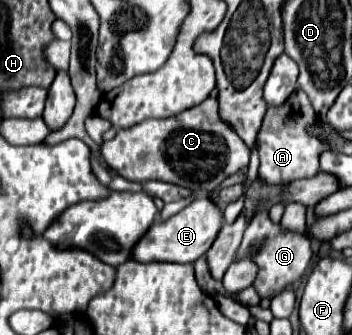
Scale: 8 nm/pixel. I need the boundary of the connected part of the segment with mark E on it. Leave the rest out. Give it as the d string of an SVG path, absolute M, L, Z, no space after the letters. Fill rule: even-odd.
M199 198L199 200L191 202L179 214L175 214L175 216L171 216L167 220L153 222L149 232L145 232L137 240L135 248L131 250L131 258L139 260L143 264L151 262L151 260L193 264L197 258L201 258L211 248L213 240L219 234L219 228L221 228L221 210L209 198Z

